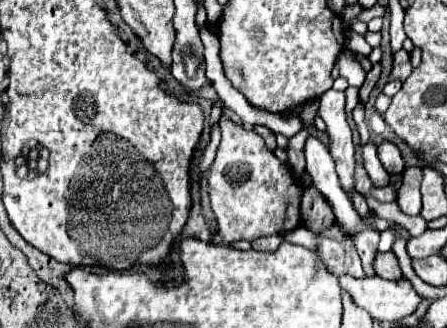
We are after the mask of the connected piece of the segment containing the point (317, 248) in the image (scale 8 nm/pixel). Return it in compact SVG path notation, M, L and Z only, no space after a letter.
M337 222L323 230L323 234L315 234L305 226L295 228L285 234L285 240L313 250L317 258L325 264L325 268L331 270L335 276L351 274L353 278L365 278L355 244L351 242L351 238L343 236L343 230L339 230Z

